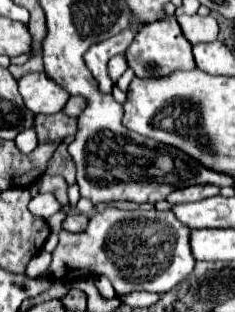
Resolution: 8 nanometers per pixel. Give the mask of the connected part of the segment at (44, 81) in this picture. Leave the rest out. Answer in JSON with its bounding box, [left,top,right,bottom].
[17,73,69,113]

